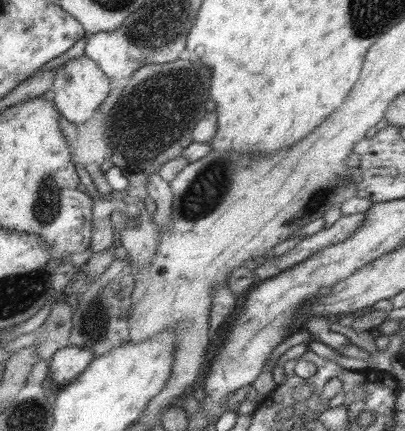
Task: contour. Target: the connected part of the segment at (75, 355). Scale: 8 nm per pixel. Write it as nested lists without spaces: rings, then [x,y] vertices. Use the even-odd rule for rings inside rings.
[[[66,346],[56,350],[49,360],[48,379],[54,383],[70,384],[93,359],[90,348]]]

